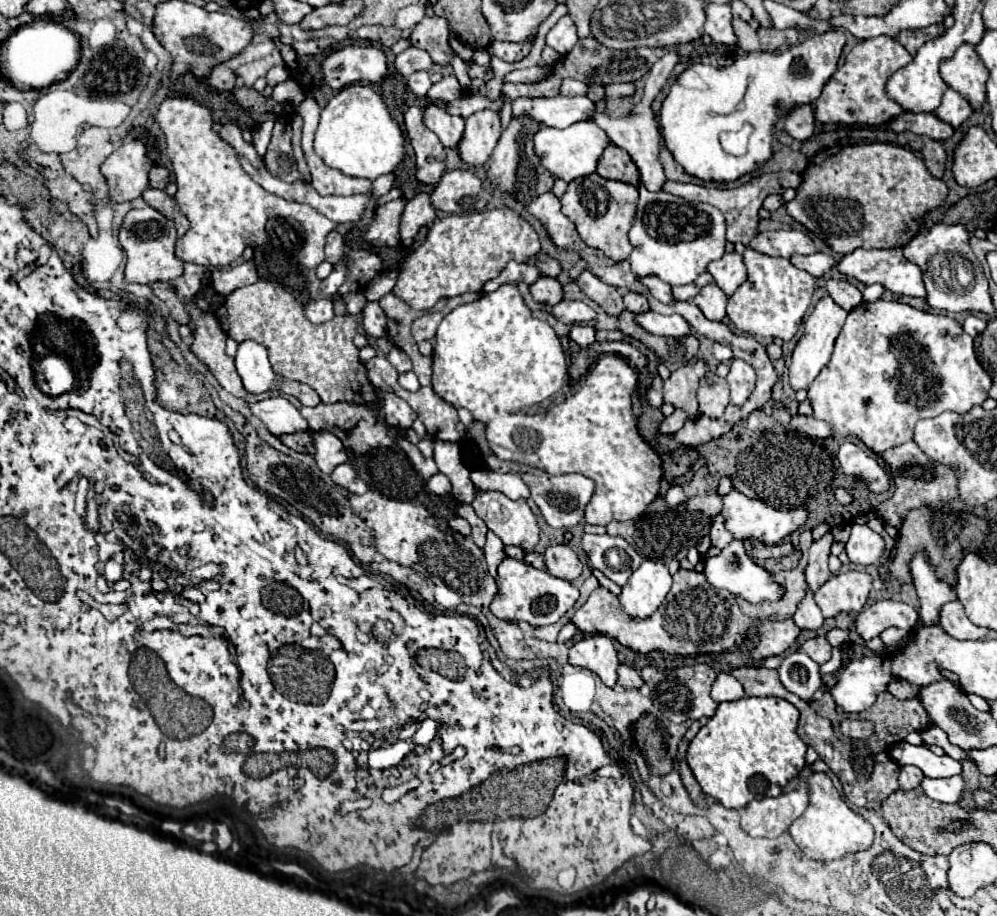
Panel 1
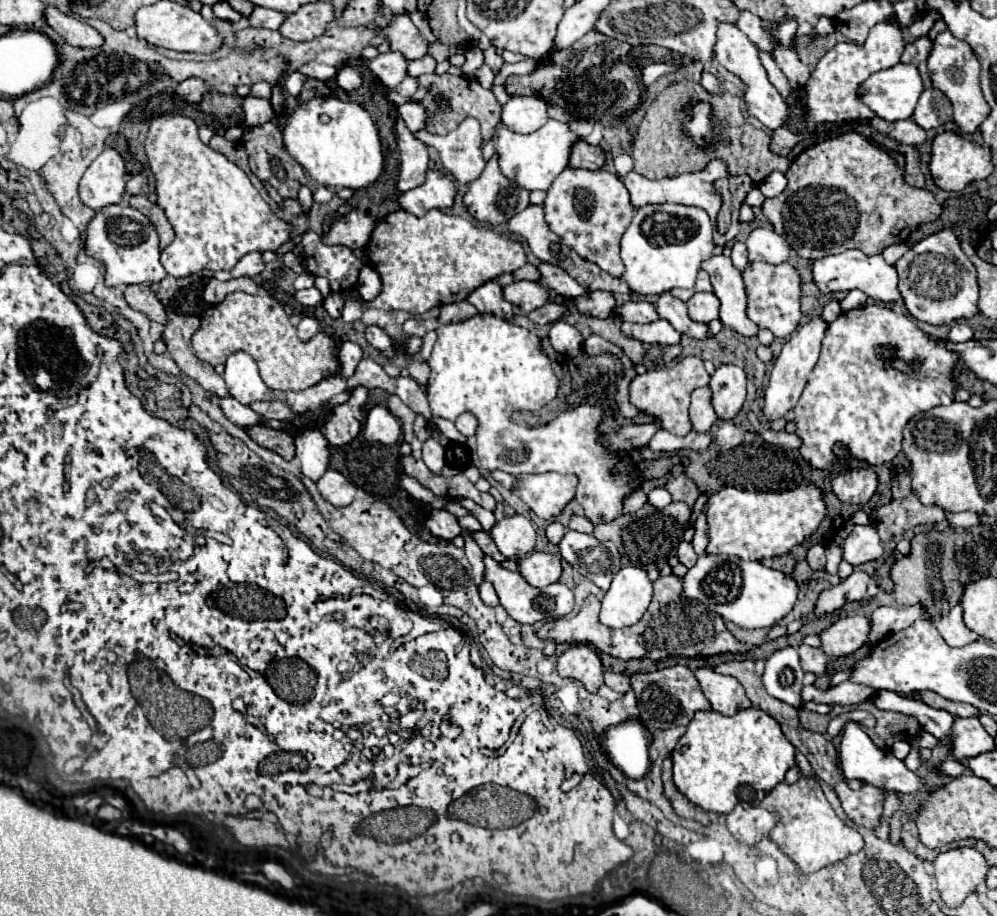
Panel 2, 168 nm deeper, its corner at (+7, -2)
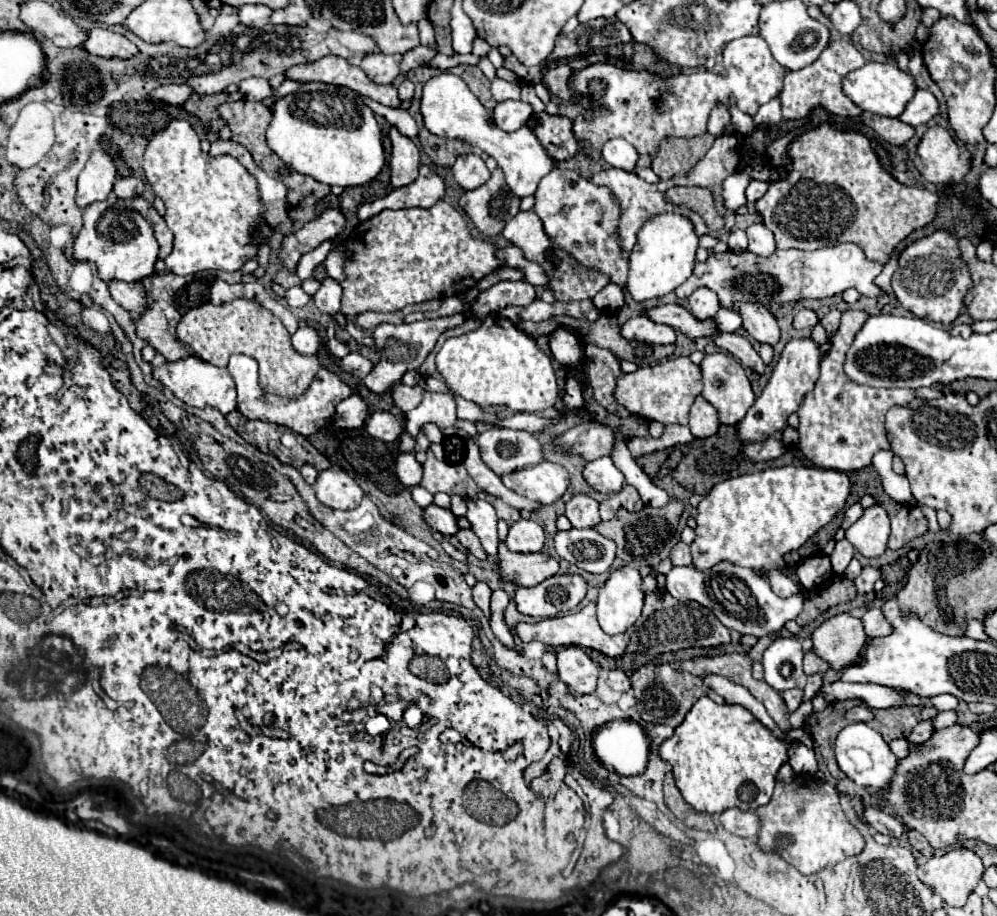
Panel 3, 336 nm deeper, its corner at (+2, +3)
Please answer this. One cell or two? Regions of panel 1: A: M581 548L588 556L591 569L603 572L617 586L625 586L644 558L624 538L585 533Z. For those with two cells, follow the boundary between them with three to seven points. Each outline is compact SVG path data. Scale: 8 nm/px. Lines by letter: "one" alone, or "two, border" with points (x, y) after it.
A: one

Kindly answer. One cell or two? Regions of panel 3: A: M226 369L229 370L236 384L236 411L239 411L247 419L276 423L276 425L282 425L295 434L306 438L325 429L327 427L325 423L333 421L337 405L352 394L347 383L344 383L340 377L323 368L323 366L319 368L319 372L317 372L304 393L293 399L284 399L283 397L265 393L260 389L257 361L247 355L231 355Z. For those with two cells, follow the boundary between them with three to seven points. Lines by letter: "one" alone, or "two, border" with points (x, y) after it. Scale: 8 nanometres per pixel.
A: one

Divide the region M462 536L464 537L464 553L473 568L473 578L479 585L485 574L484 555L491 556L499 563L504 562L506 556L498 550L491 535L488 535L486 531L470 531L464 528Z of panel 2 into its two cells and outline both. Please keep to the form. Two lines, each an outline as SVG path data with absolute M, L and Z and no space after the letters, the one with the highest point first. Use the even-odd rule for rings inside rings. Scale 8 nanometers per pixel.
M464 528L462 536L464 537L464 553L473 568L473 578L477 582L477 585L479 585L482 583L485 574L485 564L483 561L485 554L482 552L480 546L478 546L476 540L474 540L473 531Z
M473 531L473 537L485 555L491 556L491 558L494 558L494 560L499 563L506 560L506 556L498 550L498 547L495 546L495 542L492 540L491 535L488 535L486 531Z

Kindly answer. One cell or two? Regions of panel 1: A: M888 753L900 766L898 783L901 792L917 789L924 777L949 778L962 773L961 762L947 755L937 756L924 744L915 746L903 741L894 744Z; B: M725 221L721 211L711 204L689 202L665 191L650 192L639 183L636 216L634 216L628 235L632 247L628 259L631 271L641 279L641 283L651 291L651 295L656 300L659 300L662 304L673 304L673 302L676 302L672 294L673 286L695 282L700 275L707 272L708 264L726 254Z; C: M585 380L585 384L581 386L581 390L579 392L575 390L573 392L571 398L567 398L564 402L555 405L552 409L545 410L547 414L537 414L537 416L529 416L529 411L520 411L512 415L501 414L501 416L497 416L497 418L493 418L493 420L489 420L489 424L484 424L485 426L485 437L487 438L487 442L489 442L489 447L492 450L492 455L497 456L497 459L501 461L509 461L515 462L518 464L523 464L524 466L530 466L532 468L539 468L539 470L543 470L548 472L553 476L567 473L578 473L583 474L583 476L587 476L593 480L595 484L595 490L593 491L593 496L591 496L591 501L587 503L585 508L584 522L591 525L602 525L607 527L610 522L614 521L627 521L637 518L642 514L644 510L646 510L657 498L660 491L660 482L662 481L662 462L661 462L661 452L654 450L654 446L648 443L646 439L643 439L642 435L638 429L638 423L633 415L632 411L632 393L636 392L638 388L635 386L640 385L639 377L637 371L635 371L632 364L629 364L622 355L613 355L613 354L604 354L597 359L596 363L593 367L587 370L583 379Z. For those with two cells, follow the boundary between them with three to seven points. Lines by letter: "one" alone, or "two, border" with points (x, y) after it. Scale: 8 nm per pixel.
A: two, border (900, 767), (903, 764), (914, 764), (924, 776)
B: two, border (640, 278), (654, 275), (671, 287)
C: one

